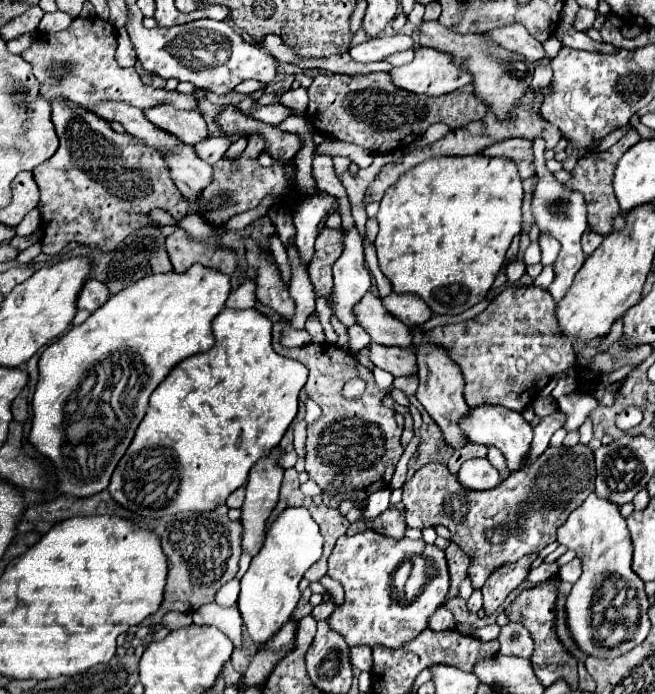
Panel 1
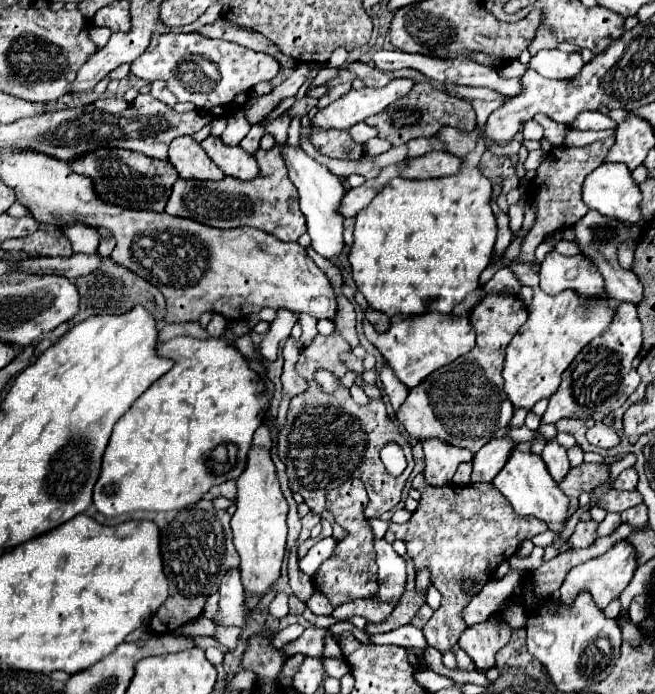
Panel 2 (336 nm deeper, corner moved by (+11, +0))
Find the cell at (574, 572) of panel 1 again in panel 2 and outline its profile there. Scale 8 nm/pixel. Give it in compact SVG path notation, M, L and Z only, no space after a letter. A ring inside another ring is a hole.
M621 539L605 555L599 555L597 559L589 559L585 563L573 567L567 573L567 577L565 577L565 581L563 581L561 589L559 589L561 591L561 599L565 603L571 603L573 595L577 595L579 591L587 589L587 591L591 591L595 603L601 609L605 609L609 605L609 601L615 599L615 597L619 597L621 591L629 585L635 569L637 569L637 551L635 551L635 547L633 547L633 543L629 539Z

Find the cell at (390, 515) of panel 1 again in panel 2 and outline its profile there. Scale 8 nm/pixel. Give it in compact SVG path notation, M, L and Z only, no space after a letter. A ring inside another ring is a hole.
M348 479L339 487L329 491L327 495L327 511L333 513L335 521L343 525L343 529L347 529L347 537L343 541L337 543L333 555L323 561L323 565L317 569L315 577L313 577L313 585L325 595L329 597L331 605L343 605L361 597L369 597L373 595L373 591L377 591L377 565L375 565L375 549L373 549L373 529L369 525L369 519L365 517L363 509L368 502L368 495L365 485L359 479Z

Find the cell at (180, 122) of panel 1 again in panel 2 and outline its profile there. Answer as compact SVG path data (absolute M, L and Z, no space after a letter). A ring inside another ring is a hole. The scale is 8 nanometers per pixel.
M181 135L171 141L169 161L183 179L223 179L223 171L191 135Z

